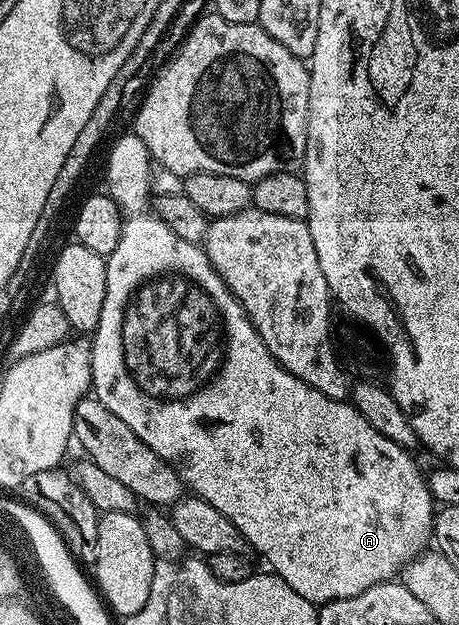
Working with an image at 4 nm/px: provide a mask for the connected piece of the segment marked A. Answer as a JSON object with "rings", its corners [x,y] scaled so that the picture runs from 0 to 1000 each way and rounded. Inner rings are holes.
{"rings":[[[277,211],[268,221],[257,221],[248,227],[248,235],[240,240],[240,248],[231,253],[231,291],[235,309],[248,318],[248,328],[272,347],[266,352],[266,376],[261,378],[261,390],[253,390],[253,397],[231,413],[231,472],[227,474],[227,493],[218,493],[218,512],[214,523],[200,530],[200,546],[196,549],[196,568],[200,570],[200,630],[203,635],[218,640],[218,646],[227,646],[227,653],[235,653],[235,659],[244,659],[244,666],[261,666],[261,672],[270,672],[270,678],[279,678],[279,685],[288,685],[288,691],[296,691],[296,698],[305,698],[305,704],[314,704],[314,710],[322,710],[322,717],[331,717],[331,723],[340,723],[340,730],[349,730],[359,739],[368,739],[388,755],[390,765],[407,779],[414,778],[429,795],[444,798],[453,806],[462,806],[462,813],[471,813],[471,819],[488,819],[488,826],[497,826],[497,832],[505,832],[505,838],[514,838],[514,845],[532,858],[538,875],[547,882],[556,880],[575,898],[582,899],[586,910],[595,917],[614,923],[634,941],[645,941],[645,947],[654,947],[654,954],[662,954],[662,960],[686,966],[719,963],[725,957],[765,957],[767,954],[784,954],[784,947],[793,947],[802,941],[810,941],[821,931],[845,931],[869,923],[871,914],[889,904],[893,898],[908,893],[913,886],[930,878],[928,866],[939,866],[946,851],[946,824],[950,821],[950,805],[946,795],[937,792],[932,765],[926,757],[911,754],[911,746],[902,741],[904,728],[880,718],[871,710],[854,710],[854,704],[845,704],[845,698],[828,698],[828,691],[819,691],[819,685],[810,685],[810,678],[802,678],[802,672],[793,672],[793,666],[784,666],[784,659],[769,646],[754,640],[717,637],[706,634],[706,627],[697,627],[688,621],[680,621],[671,614],[662,614],[662,608],[654,608],[645,602],[636,602],[608,586],[601,574],[593,570],[593,563],[584,563],[584,557],[575,550],[575,544],[562,534],[562,526],[549,518],[549,512],[536,502],[536,494],[523,486],[523,480],[514,480],[514,474],[495,461],[492,450],[471,435],[471,429],[453,416],[447,398],[429,387],[412,387],[410,384],[392,384],[392,378],[375,371],[375,365],[342,347],[331,336],[331,309],[327,310],[327,266],[331,267],[331,254],[322,237],[314,230],[314,224],[305,224],[298,214]]]}

